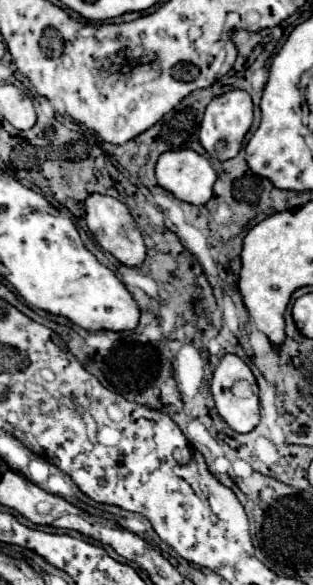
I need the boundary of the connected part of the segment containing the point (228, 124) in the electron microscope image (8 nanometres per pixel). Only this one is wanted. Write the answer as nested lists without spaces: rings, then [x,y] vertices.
[[[231,89],[219,97],[215,97],[207,109],[205,109],[205,117],[201,121],[201,129],[199,129],[199,141],[205,147],[205,151],[217,159],[217,161],[227,161],[233,159],[243,143],[245,133],[249,131],[253,121],[253,103],[247,91],[241,89]]]

